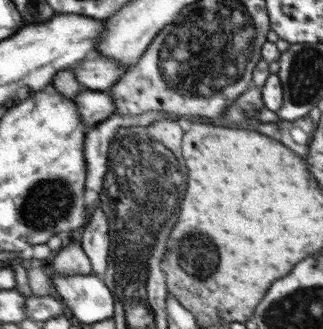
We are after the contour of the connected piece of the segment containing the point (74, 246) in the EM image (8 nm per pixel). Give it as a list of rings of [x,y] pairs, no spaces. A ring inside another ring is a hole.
[[[73,240],[53,253],[49,265],[56,274],[86,275],[91,273],[91,265],[85,256],[81,242]]]

